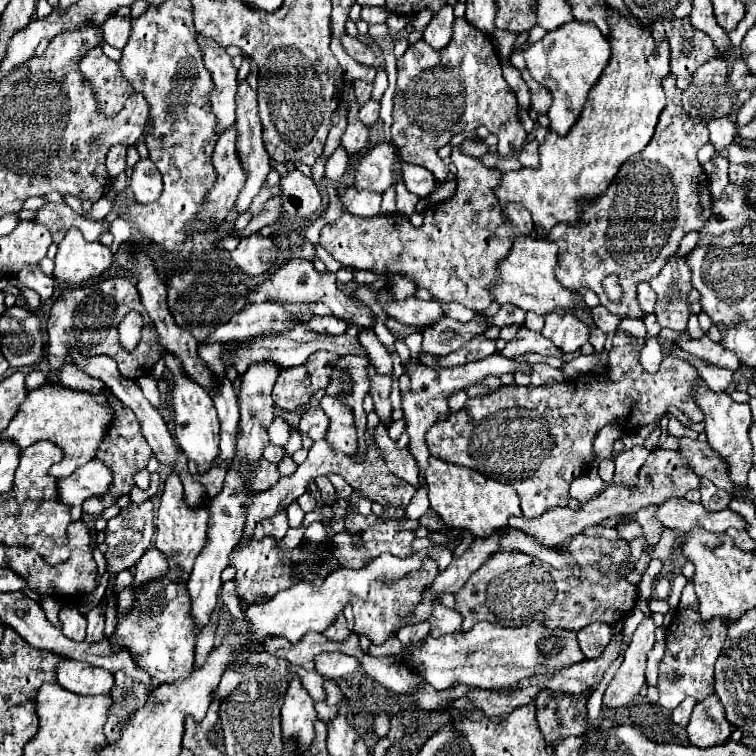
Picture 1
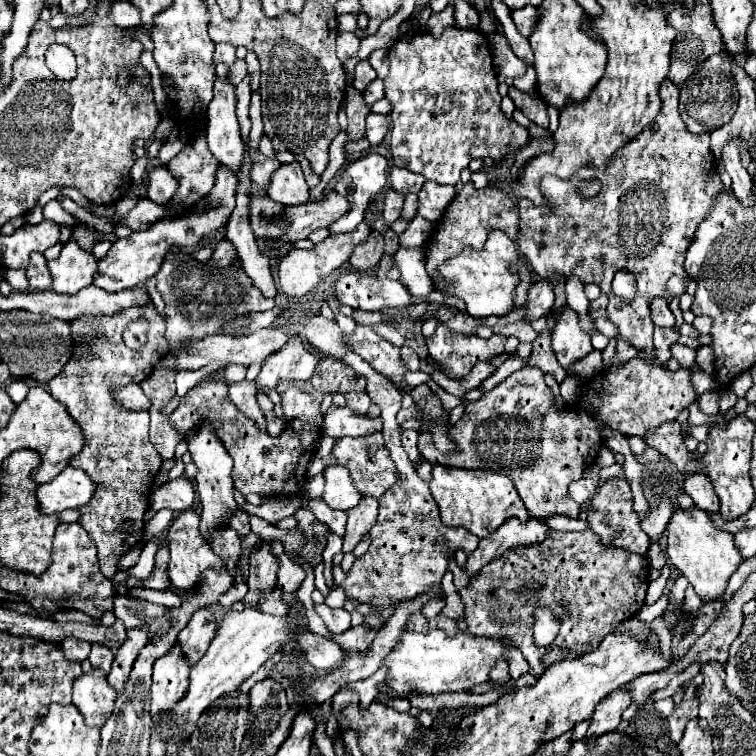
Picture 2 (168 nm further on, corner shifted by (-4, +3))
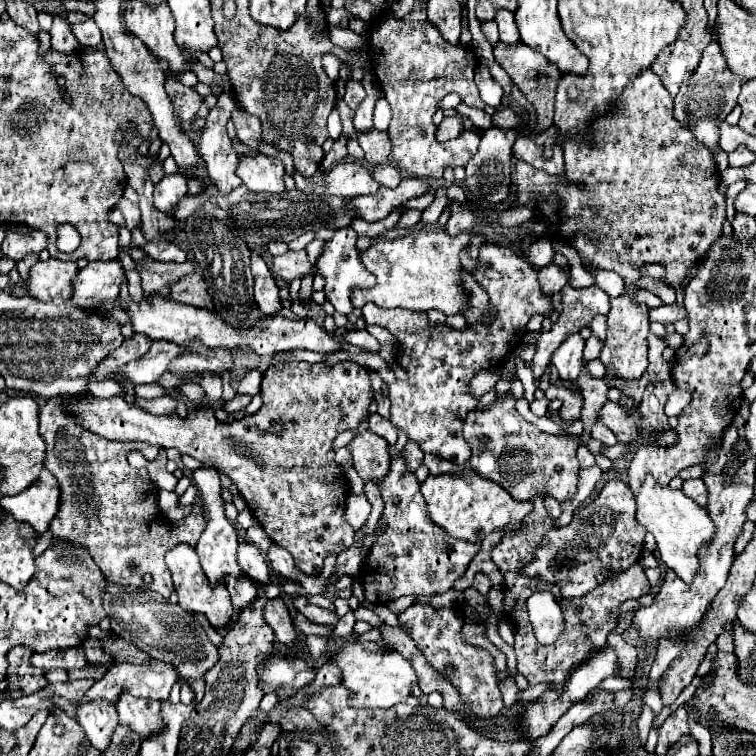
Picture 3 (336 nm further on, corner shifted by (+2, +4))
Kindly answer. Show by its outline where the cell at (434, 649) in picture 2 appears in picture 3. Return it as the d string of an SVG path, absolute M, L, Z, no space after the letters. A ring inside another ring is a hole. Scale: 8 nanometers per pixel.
M383 641L379 643L347 643L335 655L337 663L341 663L343 685L349 687L355 697L351 703L355 707L381 707L389 709L399 701L411 697L415 685L419 685L419 677L413 669L413 659L403 657L397 649L389 649Z

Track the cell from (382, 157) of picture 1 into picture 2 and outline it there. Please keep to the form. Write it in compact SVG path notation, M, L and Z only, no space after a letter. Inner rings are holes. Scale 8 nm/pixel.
M365 154L353 160L341 174L335 184L335 192L345 196L351 202L351 212L329 226L329 234L353 232L359 222L365 218L365 210L369 206L371 196L381 194L387 182L387 158L381 154Z

